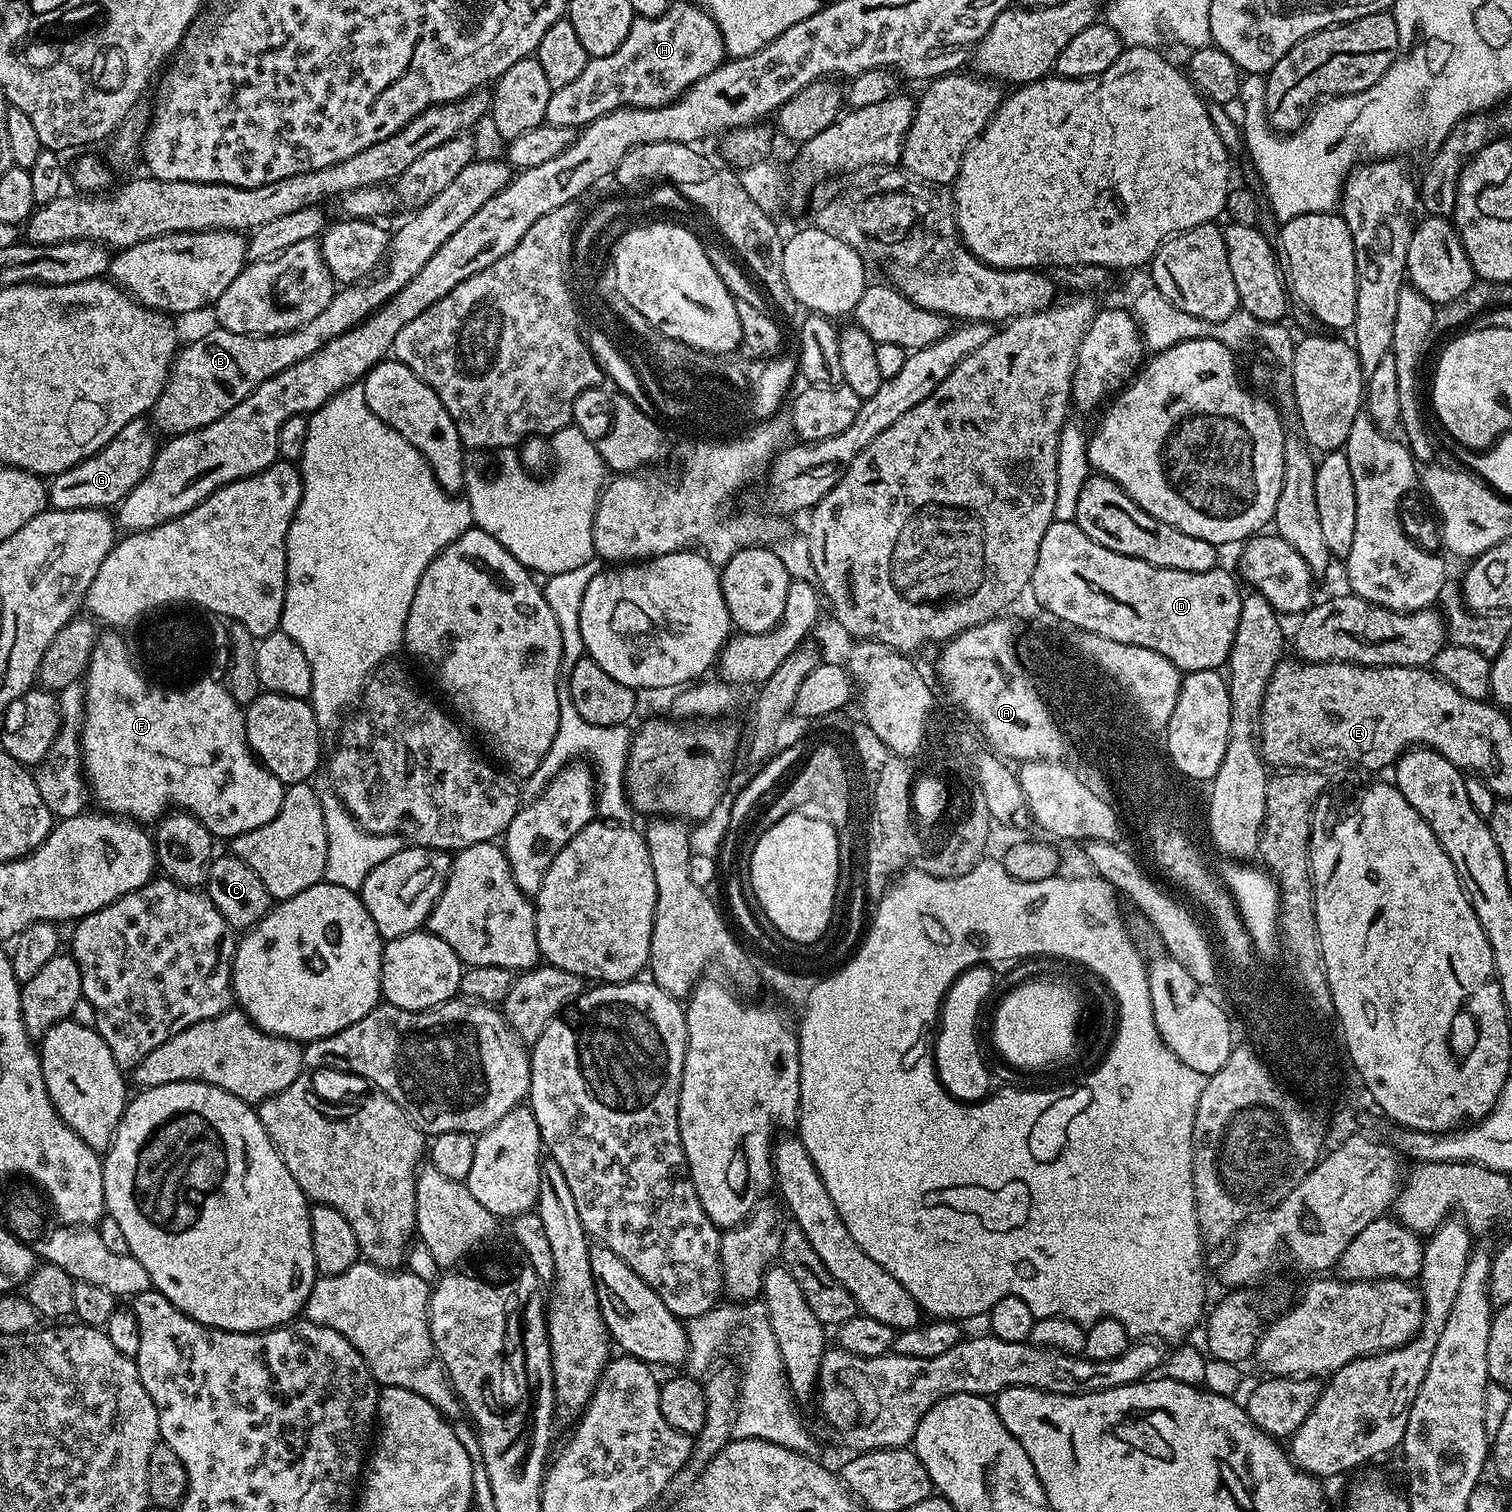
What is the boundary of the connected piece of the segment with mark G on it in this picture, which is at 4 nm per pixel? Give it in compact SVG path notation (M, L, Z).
M143 417L132 419L107 443L106 447L100 448L94 455L84 459L82 463L70 467L64 472L57 473L51 479L48 486L49 505L56 509L107 509L111 508L110 506L119 505L130 489L137 485L152 468L153 458L158 451L158 442L156 444L154 438L156 438L155 433L147 419Z

